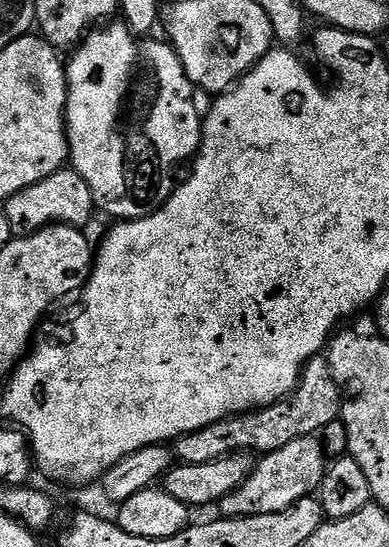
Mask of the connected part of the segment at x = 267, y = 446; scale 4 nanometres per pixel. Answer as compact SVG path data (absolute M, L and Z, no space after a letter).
M318 356L307 363L301 374L301 382L289 397L274 406L264 406L256 412L225 418L199 432L185 435L177 439L175 454L187 464L207 464L238 452L256 452L264 456L283 448L283 444L291 444L291 440L316 435L316 430L336 423L341 416L342 401L343 390L335 380L328 357Z

